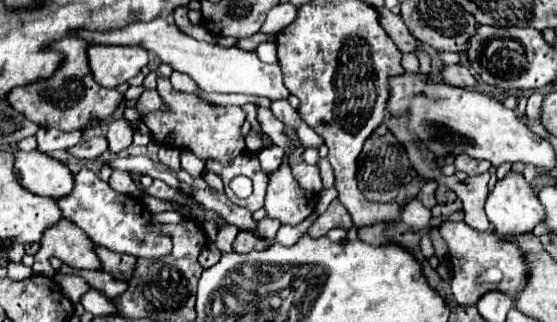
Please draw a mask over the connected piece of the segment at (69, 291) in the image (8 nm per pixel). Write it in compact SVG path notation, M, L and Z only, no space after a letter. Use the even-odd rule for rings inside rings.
M57 272L57 274L55 274L55 280L59 282L63 294L65 294L73 304L77 304L79 298L89 290L89 284L87 284L83 278L79 278L79 276L63 276L63 274Z

